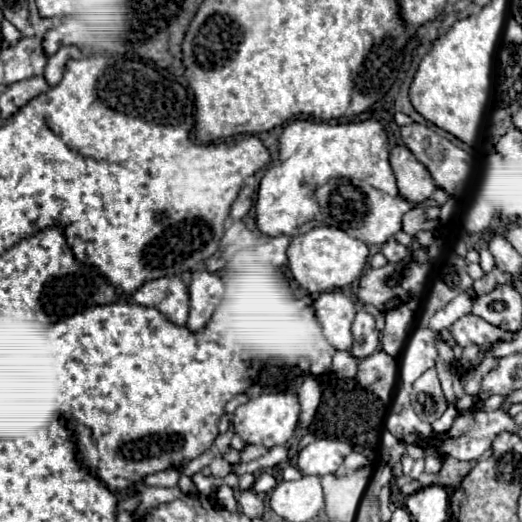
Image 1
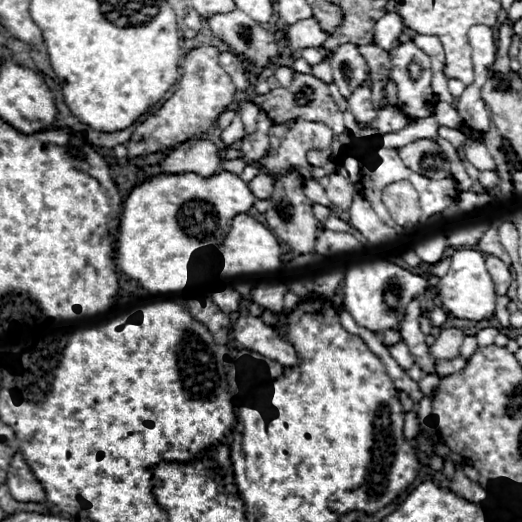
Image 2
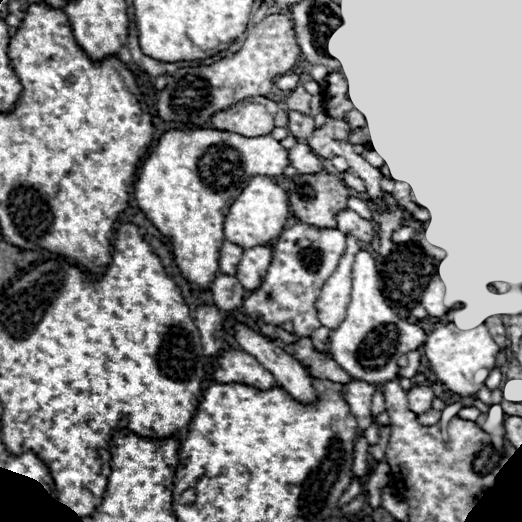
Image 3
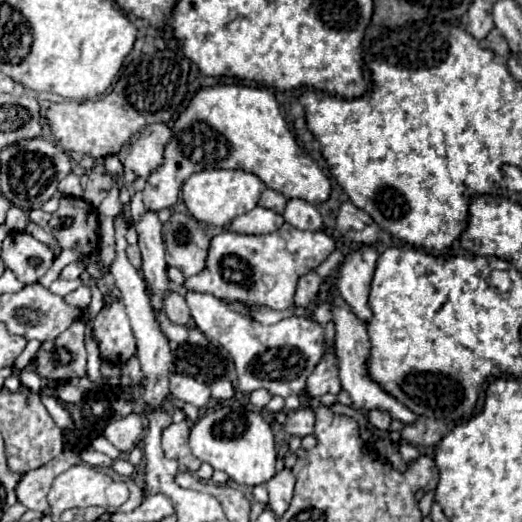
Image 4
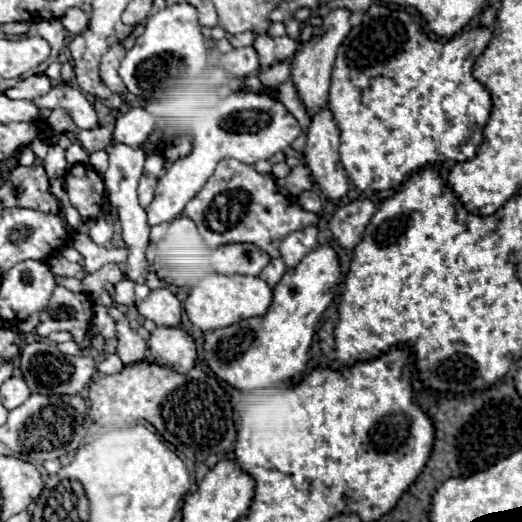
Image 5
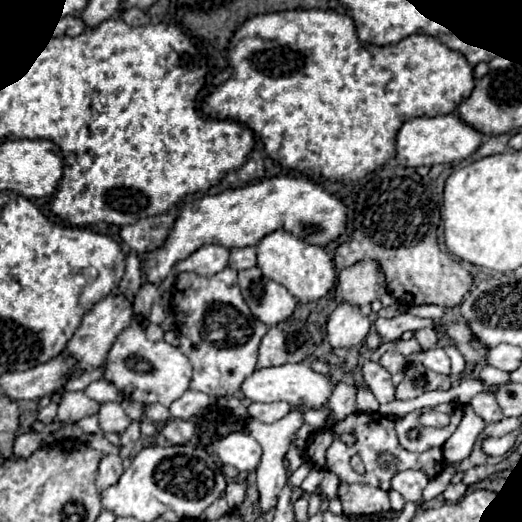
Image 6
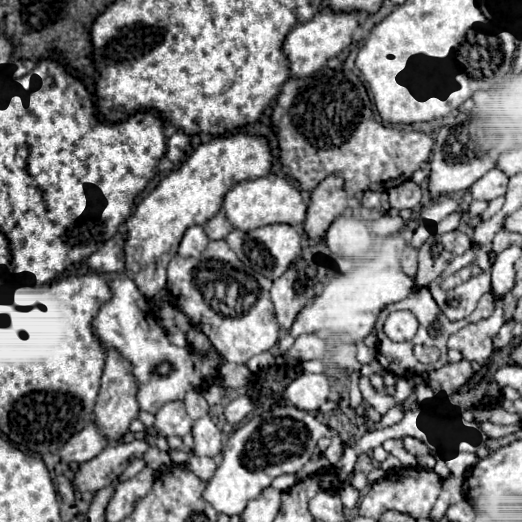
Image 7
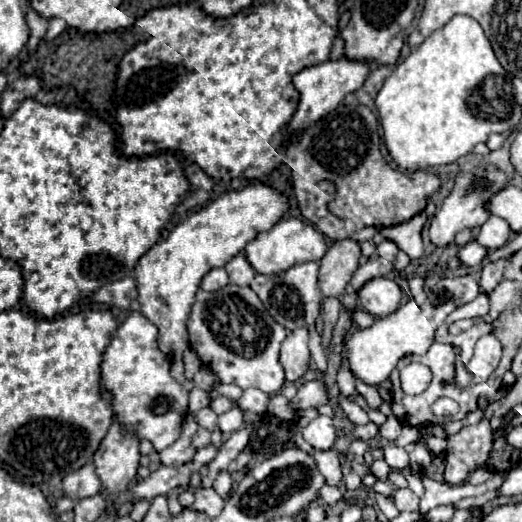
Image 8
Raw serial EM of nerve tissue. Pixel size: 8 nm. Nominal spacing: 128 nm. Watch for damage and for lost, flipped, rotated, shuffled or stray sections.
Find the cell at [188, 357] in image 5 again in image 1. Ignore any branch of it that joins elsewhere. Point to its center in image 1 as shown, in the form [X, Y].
[413, 181]

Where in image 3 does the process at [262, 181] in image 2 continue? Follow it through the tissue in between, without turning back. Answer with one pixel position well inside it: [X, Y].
[305, 160]

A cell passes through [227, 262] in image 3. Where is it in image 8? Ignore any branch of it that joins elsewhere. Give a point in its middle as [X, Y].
[240, 273]

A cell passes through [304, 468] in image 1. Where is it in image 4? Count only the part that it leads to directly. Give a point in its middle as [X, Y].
[197, 395]

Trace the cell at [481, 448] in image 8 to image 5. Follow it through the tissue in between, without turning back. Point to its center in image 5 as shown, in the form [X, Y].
[26, 186]

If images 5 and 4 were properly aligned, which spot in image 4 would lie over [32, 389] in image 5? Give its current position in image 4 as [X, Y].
[12, 164]

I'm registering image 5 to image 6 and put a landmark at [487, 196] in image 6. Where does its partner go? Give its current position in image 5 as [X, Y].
[150, 484]

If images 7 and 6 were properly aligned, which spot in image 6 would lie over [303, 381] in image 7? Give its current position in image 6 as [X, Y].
[237, 436]

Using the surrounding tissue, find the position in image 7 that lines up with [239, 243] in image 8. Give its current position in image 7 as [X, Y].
[212, 203]

